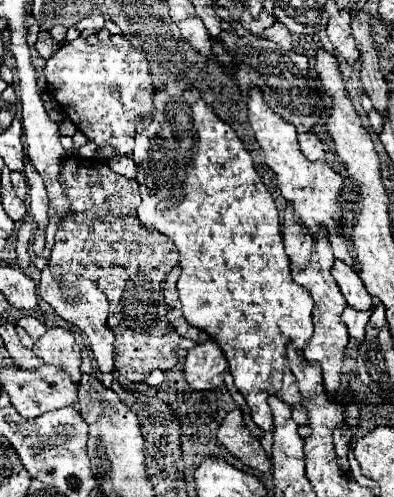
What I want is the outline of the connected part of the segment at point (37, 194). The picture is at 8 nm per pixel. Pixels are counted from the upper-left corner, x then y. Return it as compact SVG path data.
M24 144L24 176L28 182L28 194L30 194L30 214L38 228L46 228L48 224L48 196L42 182L42 176L32 168L30 156L26 156L26 144Z

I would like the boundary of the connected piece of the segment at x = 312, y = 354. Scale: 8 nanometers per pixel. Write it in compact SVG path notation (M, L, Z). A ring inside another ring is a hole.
M286 210L286 218L284 222L294 222L296 224L296 234L290 232L288 226L282 224L282 236L284 236L284 248L286 254L290 258L290 270L292 270L292 278L296 280L296 284L308 288L312 300L314 300L314 310L312 310L312 320L314 320L314 336L308 342L306 350L304 350L304 358L310 364L320 364L322 368L322 376L324 376L324 388L328 392L328 396L336 396L340 390L340 374L342 374L342 360L344 360L344 350L348 346L348 330L346 324L340 320L340 314L344 312L344 308L348 306L336 280L332 278L330 270L334 266L334 254L332 254L332 246L330 240L326 238L326 234L322 232L318 238L310 236L308 230L298 222L298 218L292 214L292 210ZM294 242L294 246L290 244Z

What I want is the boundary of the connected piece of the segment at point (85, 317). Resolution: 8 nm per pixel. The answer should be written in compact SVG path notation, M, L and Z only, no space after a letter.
M42 272L38 290L40 290L40 298L44 298L60 318L64 318L66 322L72 322L86 334L100 372L112 372L114 370L114 332L108 328L108 322L106 322L108 298L104 296L104 292L98 290L94 282L82 276L68 274L64 278L52 278L50 272Z

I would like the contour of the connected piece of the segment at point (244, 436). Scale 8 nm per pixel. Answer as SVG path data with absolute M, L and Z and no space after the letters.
M236 408L226 414L222 420L216 440L224 446L234 458L238 458L244 466L254 468L258 472L270 472L272 464L262 448L262 444L248 432L242 420L242 412Z

